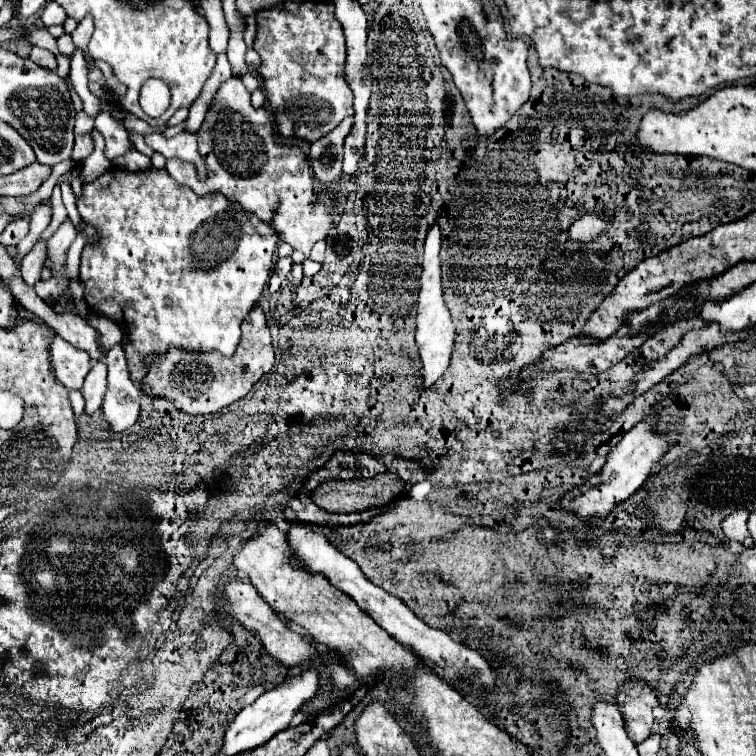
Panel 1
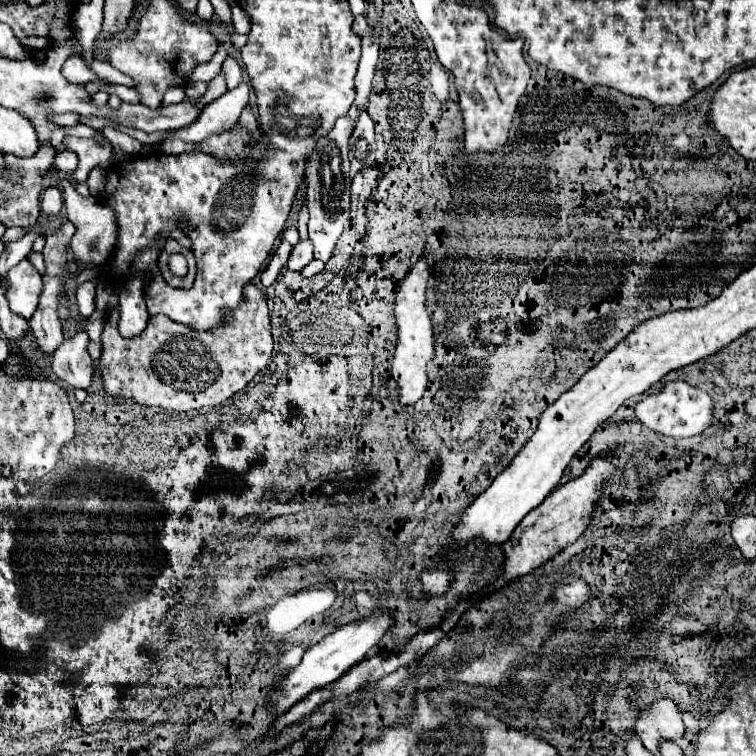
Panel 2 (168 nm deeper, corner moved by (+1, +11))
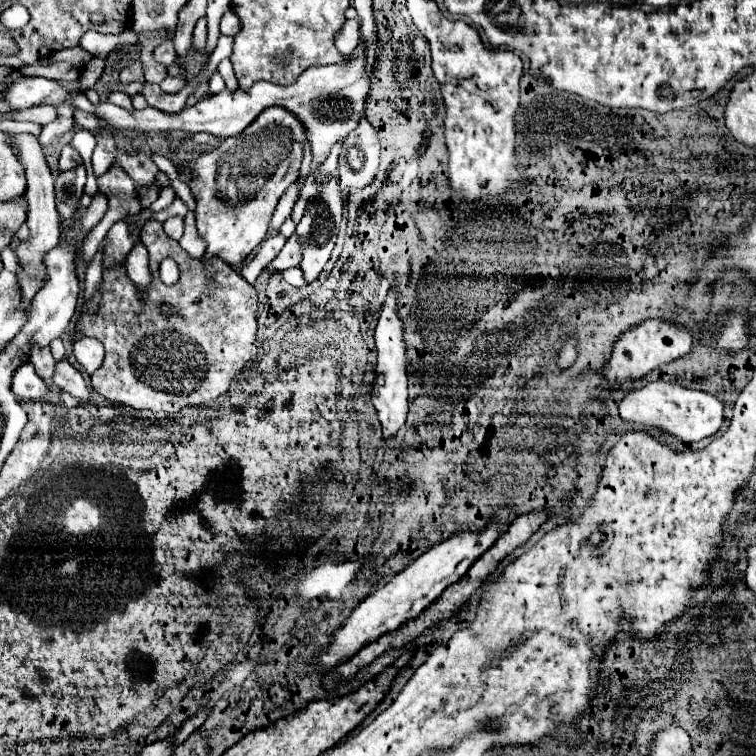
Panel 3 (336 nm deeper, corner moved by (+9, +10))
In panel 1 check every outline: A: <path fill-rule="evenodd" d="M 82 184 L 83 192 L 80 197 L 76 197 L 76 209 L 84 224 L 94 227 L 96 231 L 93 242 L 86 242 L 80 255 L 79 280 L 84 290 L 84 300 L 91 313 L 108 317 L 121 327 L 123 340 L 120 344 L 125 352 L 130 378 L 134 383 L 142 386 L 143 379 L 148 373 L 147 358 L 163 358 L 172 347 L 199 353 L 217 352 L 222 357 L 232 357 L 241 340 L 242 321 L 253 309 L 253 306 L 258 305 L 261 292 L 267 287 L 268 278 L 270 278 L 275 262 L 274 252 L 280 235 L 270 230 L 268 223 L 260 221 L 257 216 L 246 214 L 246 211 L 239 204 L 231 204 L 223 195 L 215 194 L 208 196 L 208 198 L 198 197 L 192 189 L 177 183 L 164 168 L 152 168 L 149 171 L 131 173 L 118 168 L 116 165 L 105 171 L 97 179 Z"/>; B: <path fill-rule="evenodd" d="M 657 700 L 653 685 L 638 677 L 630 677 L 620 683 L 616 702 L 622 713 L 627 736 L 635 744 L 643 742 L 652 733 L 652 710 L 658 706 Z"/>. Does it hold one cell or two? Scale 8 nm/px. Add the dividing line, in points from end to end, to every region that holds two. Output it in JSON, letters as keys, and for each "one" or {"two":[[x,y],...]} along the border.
{"A":"one","B":"one"}

